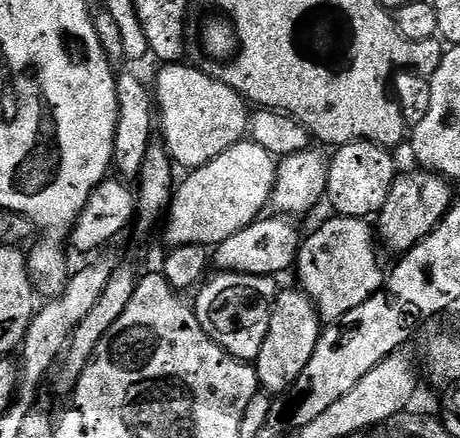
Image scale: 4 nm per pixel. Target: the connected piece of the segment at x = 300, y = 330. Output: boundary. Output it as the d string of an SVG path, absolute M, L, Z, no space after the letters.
M283 289L275 300L268 336L264 336L264 344L256 359L258 385L270 396L282 396L293 390L300 372L304 372L308 360L312 360L312 352L316 352L318 338L324 329L318 310L308 295L303 294L301 289L293 289Z

